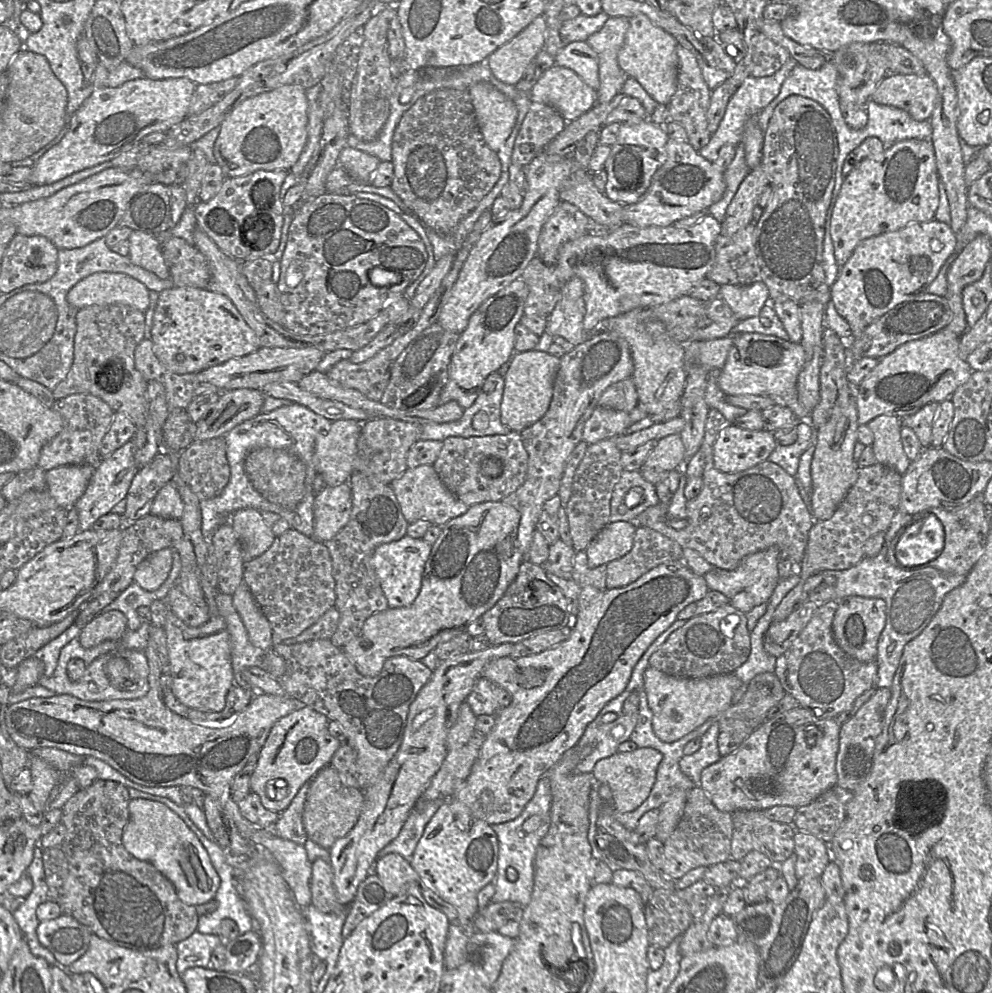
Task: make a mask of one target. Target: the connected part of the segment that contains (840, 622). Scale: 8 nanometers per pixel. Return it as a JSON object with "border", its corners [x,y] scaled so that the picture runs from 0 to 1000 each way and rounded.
{"border":[[[858,600],[846,605],[839,634],[846,652],[856,661],[868,666],[880,666],[884,660],[886,641],[893,627],[893,606],[888,602]]]}

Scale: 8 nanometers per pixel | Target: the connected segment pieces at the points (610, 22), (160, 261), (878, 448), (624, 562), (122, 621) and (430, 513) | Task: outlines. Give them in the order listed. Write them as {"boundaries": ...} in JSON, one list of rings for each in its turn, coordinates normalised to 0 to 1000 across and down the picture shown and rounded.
{"boundaries":[[[[615,17],[607,28],[592,39],[592,43],[603,55],[604,88],[602,104],[612,104],[627,93],[633,77],[623,63],[623,54],[635,27],[631,17]]],[[[135,232],[130,238],[131,263],[162,281],[171,280],[170,270],[163,254],[163,245],[154,236]]],[[[886,418],[874,426],[880,435],[878,450],[884,466],[895,469],[909,479],[918,464],[912,457],[908,444],[909,421],[898,418]]],[[[642,530],[636,554],[625,563],[611,568],[612,580],[610,592],[620,593],[630,591],[666,568],[689,564],[689,553],[681,545],[664,536],[652,530]]],[[[111,614],[99,618],[82,632],[79,644],[84,652],[93,653],[108,645],[121,645],[128,634],[126,618],[120,614]]],[[[424,468],[410,472],[394,489],[409,525],[414,528],[422,523],[429,523],[446,531],[453,524],[467,519],[473,510],[463,504],[445,484],[436,468]]]]}

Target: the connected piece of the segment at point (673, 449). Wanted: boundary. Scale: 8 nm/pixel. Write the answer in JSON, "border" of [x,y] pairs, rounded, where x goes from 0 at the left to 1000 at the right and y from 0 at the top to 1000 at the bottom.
{"border":[[[684,436],[664,442],[648,469],[674,475],[686,472],[691,465],[691,450]]]}

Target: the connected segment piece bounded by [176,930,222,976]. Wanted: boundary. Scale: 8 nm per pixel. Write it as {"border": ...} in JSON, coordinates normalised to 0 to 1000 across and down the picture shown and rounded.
{"border":[[[197,937],[189,946],[177,951],[177,976],[180,982],[191,975],[210,975],[213,961],[223,949],[220,942],[204,941]]]}

